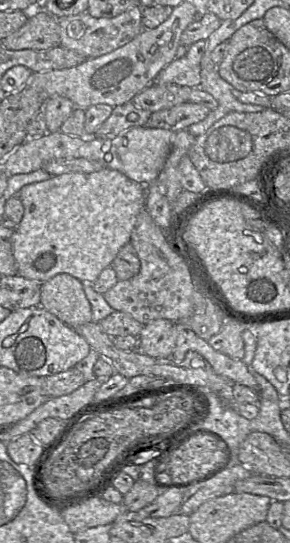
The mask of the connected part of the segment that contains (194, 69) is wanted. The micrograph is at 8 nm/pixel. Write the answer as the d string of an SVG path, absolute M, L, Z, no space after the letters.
M198 40L187 47L186 54L174 59L160 71L155 84L176 84L186 87L200 87L201 59L206 49L206 40Z

